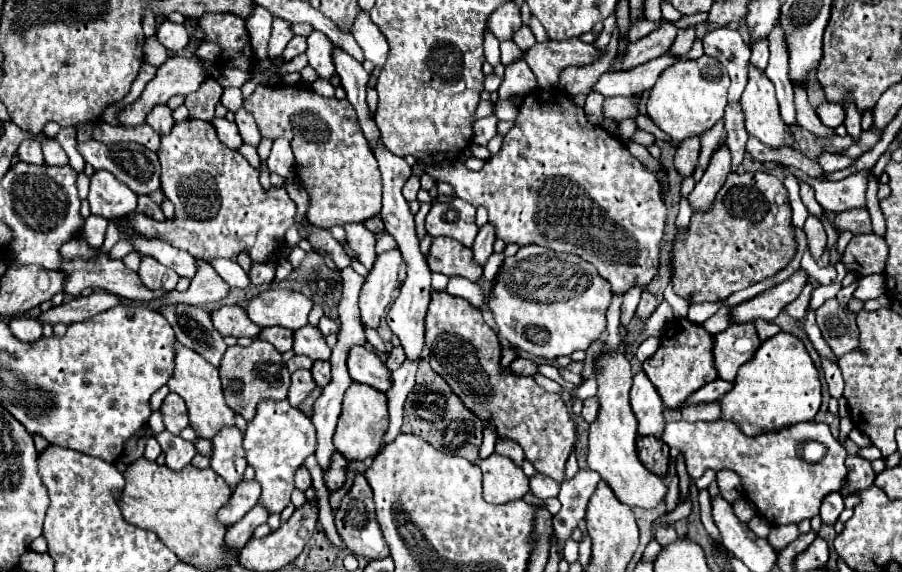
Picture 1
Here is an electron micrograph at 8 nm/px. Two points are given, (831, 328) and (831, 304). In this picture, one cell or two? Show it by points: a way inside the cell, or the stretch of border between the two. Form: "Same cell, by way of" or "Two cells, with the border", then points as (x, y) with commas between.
Same cell, by way of (834, 316)

